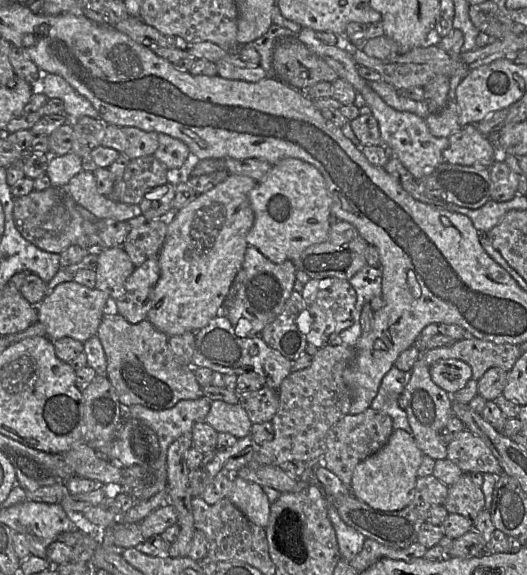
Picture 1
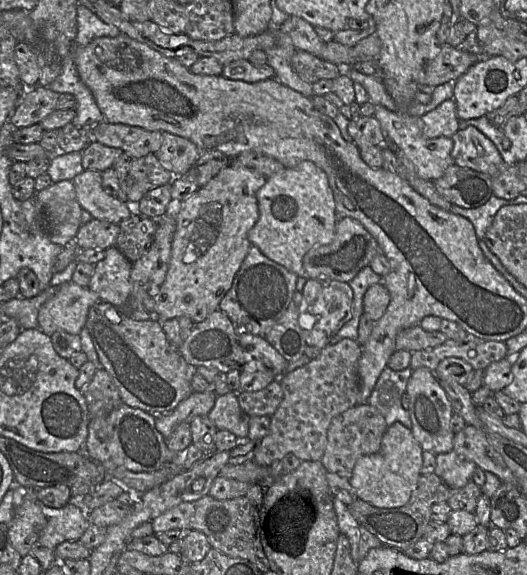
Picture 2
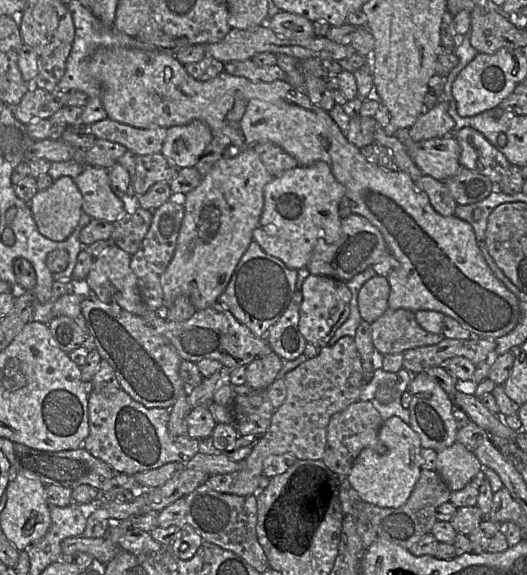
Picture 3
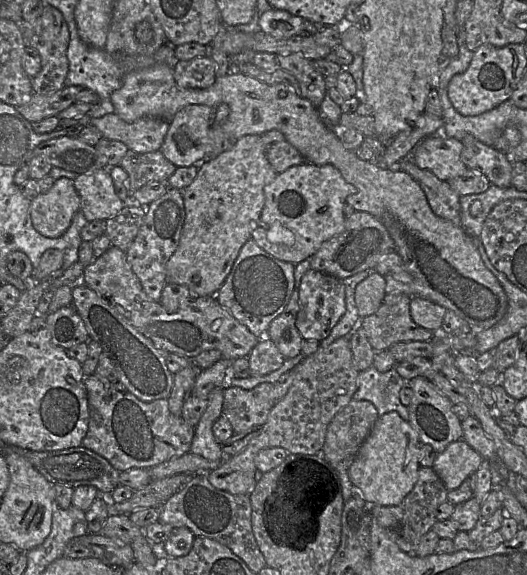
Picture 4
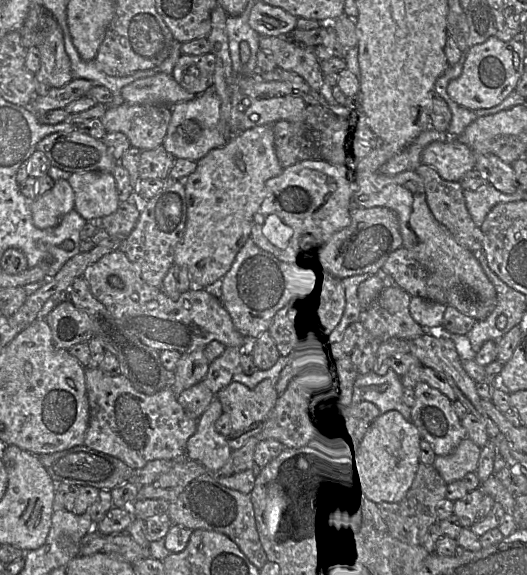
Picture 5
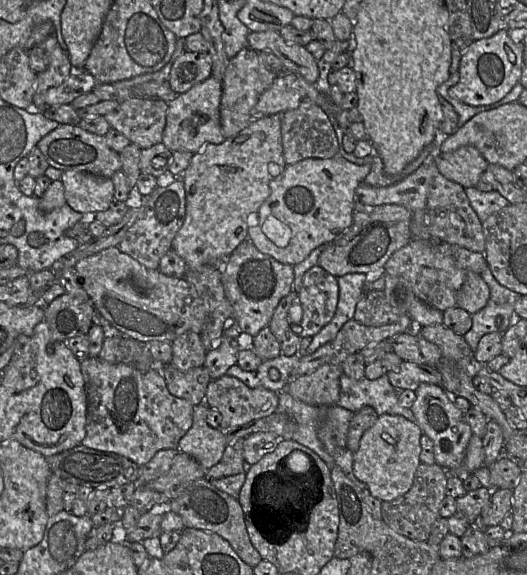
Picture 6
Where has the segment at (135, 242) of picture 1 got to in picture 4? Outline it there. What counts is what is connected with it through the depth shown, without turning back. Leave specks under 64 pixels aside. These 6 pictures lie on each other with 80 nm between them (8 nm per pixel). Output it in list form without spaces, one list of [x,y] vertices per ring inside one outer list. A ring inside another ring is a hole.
[[[124,206],[115,217],[105,221],[105,234],[113,247],[126,253],[143,223],[146,207]]]

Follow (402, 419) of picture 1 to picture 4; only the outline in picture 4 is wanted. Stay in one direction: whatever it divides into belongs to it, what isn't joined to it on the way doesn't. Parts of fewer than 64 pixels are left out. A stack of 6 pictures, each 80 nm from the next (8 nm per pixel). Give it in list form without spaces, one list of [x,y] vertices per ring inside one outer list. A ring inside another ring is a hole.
[[[374,367],[362,371],[358,375],[358,387],[353,400],[370,401],[377,408],[379,417],[395,411],[409,422],[408,407],[400,402],[400,391],[408,385],[395,368],[381,373]]]

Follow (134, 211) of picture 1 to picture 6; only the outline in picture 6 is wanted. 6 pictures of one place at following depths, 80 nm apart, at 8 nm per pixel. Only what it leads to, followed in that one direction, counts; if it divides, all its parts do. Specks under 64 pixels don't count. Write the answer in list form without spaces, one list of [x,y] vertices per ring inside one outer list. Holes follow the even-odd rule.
[[[70,170],[62,173],[61,181],[65,188],[66,204],[79,213],[106,211],[114,201],[111,178]]]

